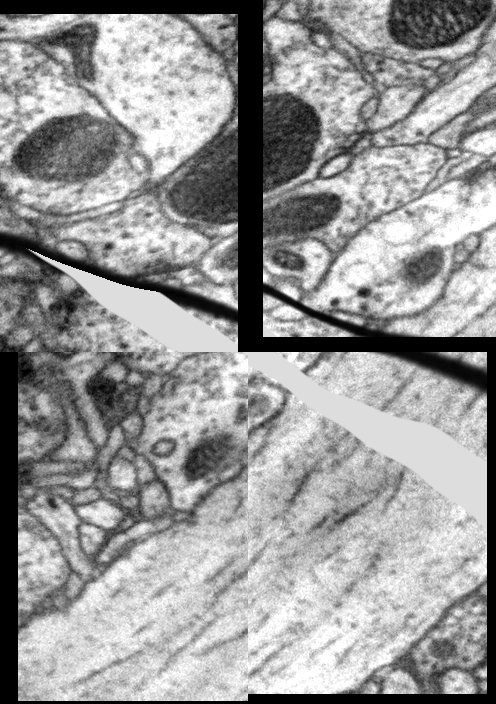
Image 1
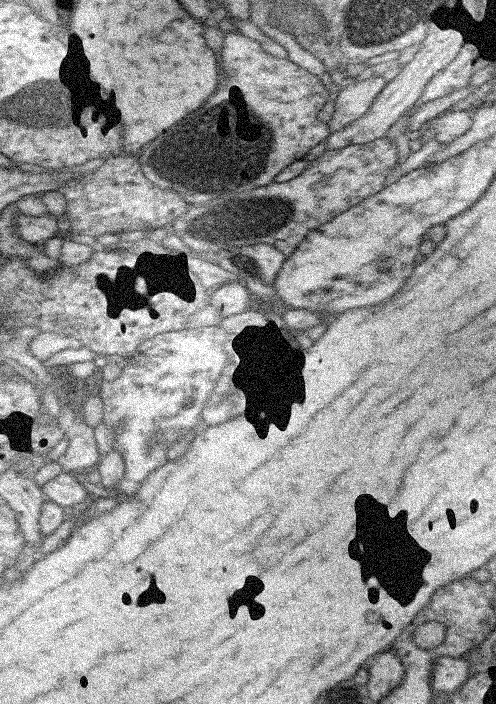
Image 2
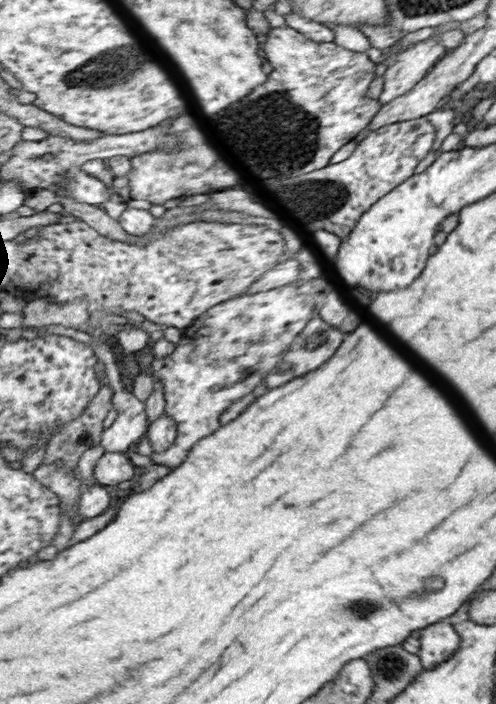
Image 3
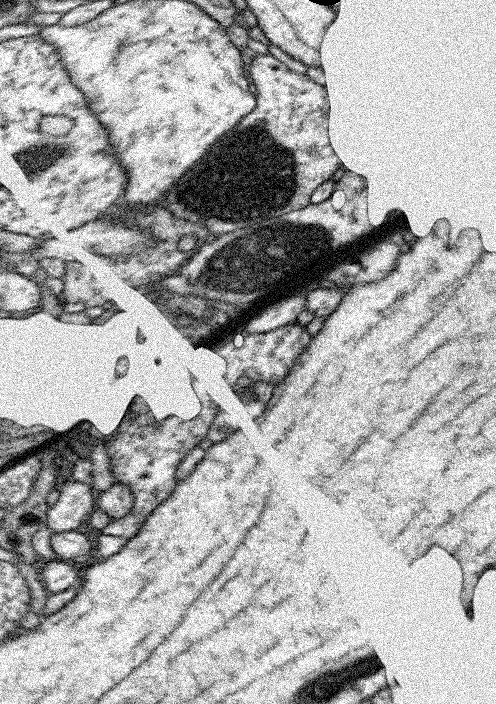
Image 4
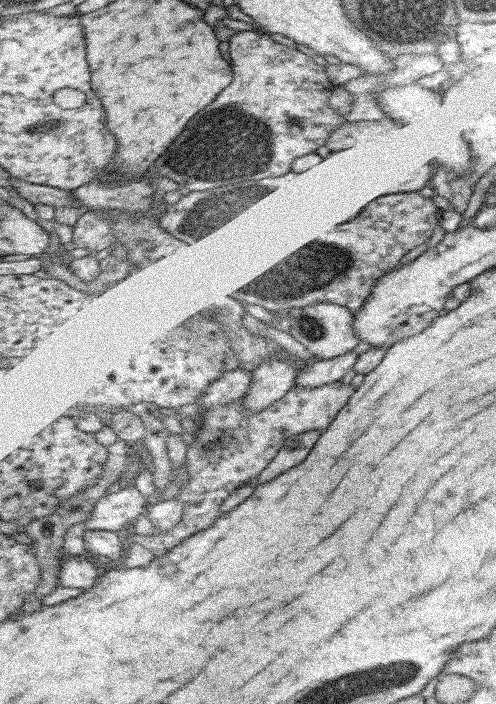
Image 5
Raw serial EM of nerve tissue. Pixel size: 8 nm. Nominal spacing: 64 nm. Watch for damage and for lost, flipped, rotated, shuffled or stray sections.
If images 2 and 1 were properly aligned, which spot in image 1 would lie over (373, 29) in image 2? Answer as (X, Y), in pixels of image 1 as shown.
(417, 30)

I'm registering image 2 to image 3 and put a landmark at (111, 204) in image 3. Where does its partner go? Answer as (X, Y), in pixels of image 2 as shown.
(46, 241)

